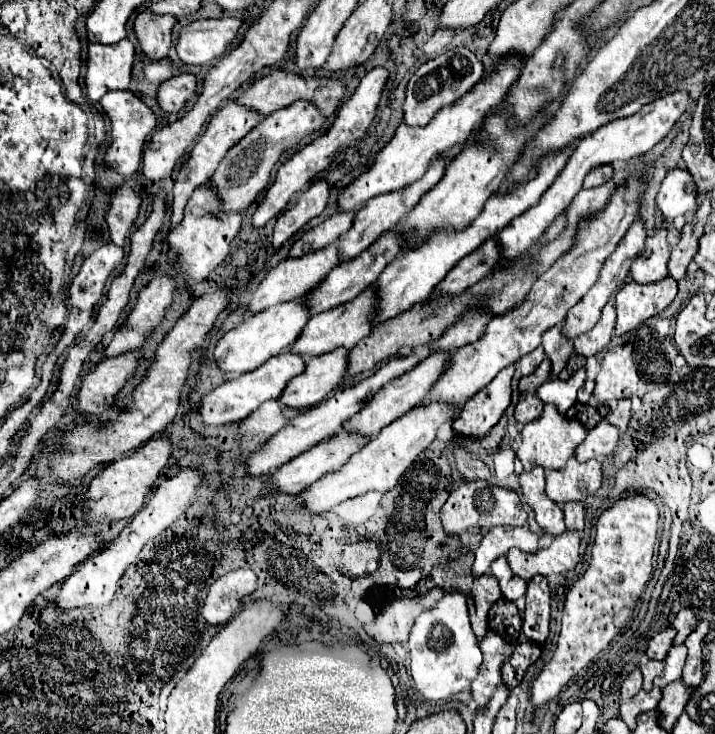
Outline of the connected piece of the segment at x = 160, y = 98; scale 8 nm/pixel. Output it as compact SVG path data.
M180 73L164 83L160 83L156 101L162 111L178 113L186 101L196 95L196 77L192 73Z

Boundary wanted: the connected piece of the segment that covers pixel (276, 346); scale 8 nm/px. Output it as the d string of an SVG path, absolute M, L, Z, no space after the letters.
M300 301L280 303L278 307L270 307L258 315L246 317L236 329L230 329L228 333L224 333L224 337L218 341L214 349L214 359L218 367L228 375L242 375L242 373L254 371L270 357L288 351L294 339L300 335L302 327L306 325L308 317L310 315L306 307L300 305Z

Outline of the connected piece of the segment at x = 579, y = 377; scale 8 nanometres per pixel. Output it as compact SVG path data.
M586 367L578 369L568 381L546 381L540 389L538 389L538 397L544 403L554 403L558 407L558 411L566 413L574 403L576 403L576 391L584 385L586 381Z

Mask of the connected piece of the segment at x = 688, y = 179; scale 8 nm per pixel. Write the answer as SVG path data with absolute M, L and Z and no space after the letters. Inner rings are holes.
M672 169L662 181L660 193L656 197L658 207L662 209L666 219L674 219L678 215L688 215L696 211L696 185L692 175L686 169Z

